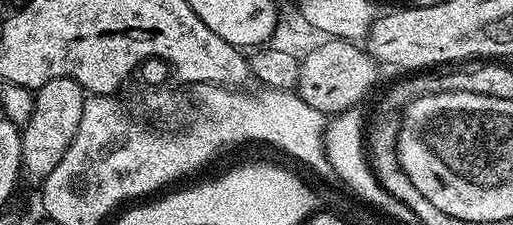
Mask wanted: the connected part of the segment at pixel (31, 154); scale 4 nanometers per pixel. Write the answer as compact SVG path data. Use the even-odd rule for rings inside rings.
M70 77L51 79L42 89L36 90L34 111L21 129L21 168L24 176L44 179L63 159L75 131L79 131L79 119L83 119L83 107L87 100L85 89Z

